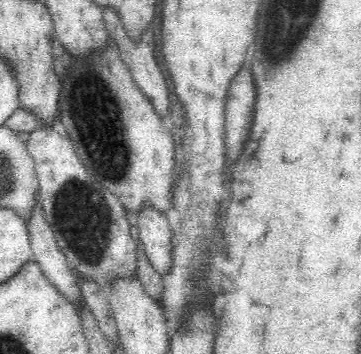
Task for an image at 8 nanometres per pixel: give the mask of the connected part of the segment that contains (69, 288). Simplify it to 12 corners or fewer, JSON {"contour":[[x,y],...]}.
{"contour":[[41,202],[26,225],[31,260],[80,314],[87,307]]}

